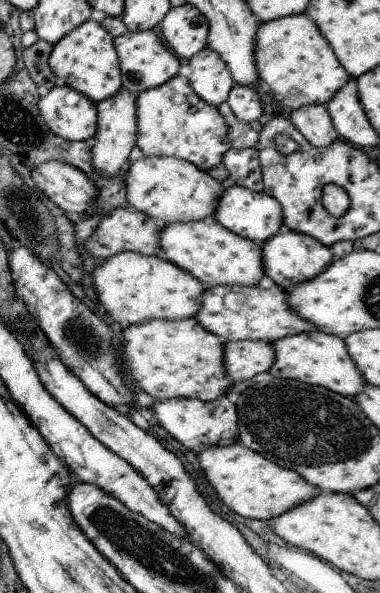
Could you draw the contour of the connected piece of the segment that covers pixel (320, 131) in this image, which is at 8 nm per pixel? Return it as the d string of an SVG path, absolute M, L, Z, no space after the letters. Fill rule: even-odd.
M326 105L302 106L291 112L290 120L312 146L324 148L339 139Z

